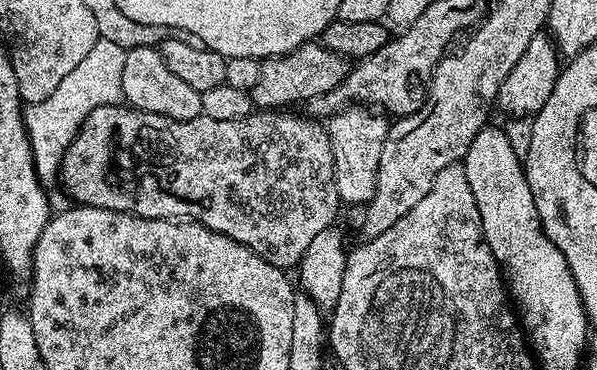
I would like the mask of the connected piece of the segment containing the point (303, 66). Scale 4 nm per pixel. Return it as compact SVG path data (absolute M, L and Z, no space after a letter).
M315 40L297 46L292 52L262 62L260 77L256 88L252 88L250 99L255 107L262 110L281 111L283 108L294 108L297 102L309 104L313 98L324 96L337 88L348 73L347 59L323 46Z

